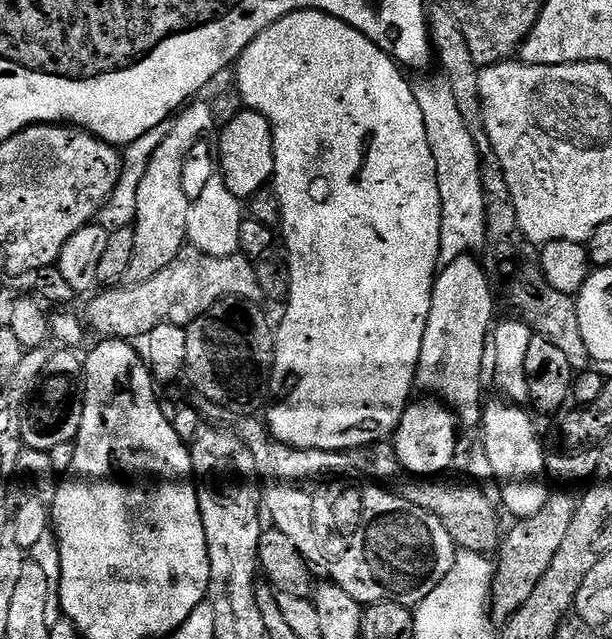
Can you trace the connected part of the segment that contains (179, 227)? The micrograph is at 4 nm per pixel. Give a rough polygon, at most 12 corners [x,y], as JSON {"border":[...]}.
{"border":[[189,103],[138,186],[129,281],[154,278],[186,247],[184,163],[216,128]]}

